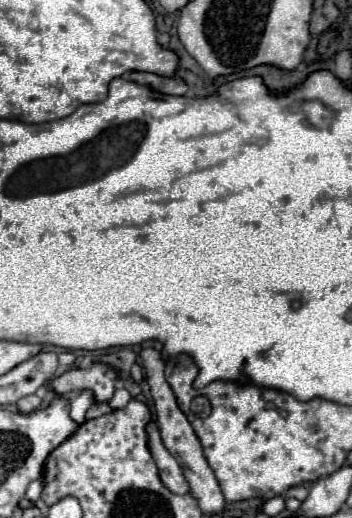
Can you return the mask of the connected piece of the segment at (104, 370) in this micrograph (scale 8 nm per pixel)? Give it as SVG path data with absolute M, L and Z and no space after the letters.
M93 364L91 368L69 370L53 378L49 386L61 396L67 396L69 392L93 390L97 402L109 402L115 392L115 378L117 378L117 372L113 368L105 364Z

